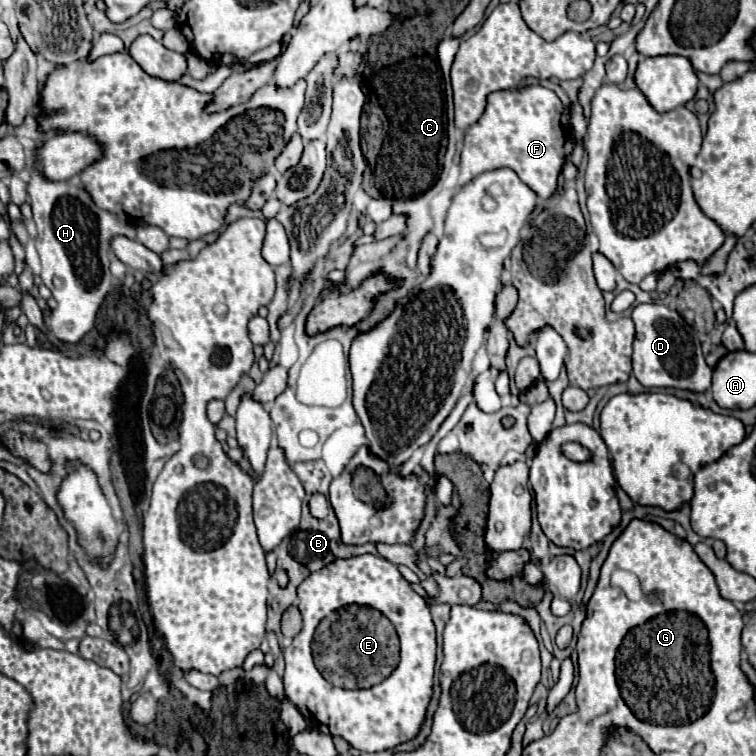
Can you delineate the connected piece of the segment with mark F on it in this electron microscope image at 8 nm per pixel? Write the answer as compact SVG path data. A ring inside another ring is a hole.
M533 84L491 92L491 96L487 96L483 116L465 132L459 162L459 186L471 182L483 172L511 168L539 198L547 200L557 190L559 172L571 156L573 146L569 112L553 90Z

